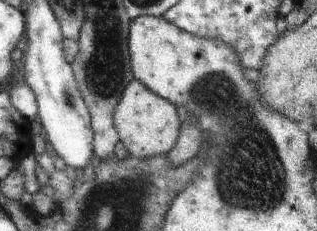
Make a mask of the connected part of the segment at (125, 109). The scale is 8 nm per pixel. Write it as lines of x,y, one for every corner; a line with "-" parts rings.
133,79
122,92
112,118
120,141
132,157
154,159
168,154
175,146
180,133
176,106
166,98
151,92
142,82

